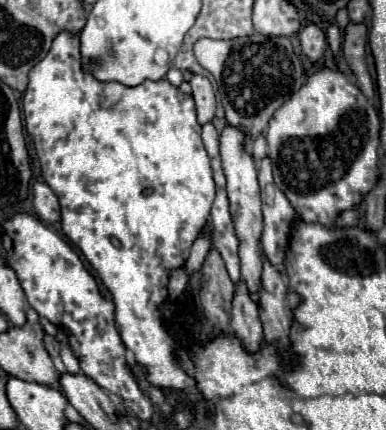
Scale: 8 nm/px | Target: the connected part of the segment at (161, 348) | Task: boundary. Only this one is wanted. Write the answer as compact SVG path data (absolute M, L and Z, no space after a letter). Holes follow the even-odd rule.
M60 30L58 36L52 42L50 52L30 70L28 74L28 88L24 92L24 120L26 120L26 130L34 140L34 148L42 166L42 176L46 180L46 184L54 190L54 194L60 200L60 210L62 210L62 232L74 242L74 246L80 248L80 252L86 256L86 260L90 262L90 266L96 270L96 274L100 276L102 284L110 290L112 300L114 300L114 316L116 316L116 324L120 330L120 336L124 340L124 346L128 350L132 350L134 360L138 364L142 364L146 368L146 378L160 388L174 388L174 390L186 390L186 392L194 392L196 394L196 384L194 380L180 368L176 356L174 356L174 348L176 348L176 340L166 332L164 322L160 318L160 310L158 306L164 302L164 298L168 296L168 272L180 268L186 258L184 258L184 250L188 254L188 250L192 248L192 242L196 240L198 232L202 230L202 226L206 224L208 216L210 216L210 208L214 202L214 180L212 180L212 168L210 168L210 158L204 150L202 138L200 138L200 130L202 126L196 120L196 104L194 98L184 94L178 86L172 86L166 78L154 82L154 80L146 80L140 86L124 86L124 84L110 84L110 82L100 82L94 78L92 72L88 72L82 66L82 58L76 58L80 54L80 34L72 34L70 30ZM106 88L116 88L114 94L106 92Z

